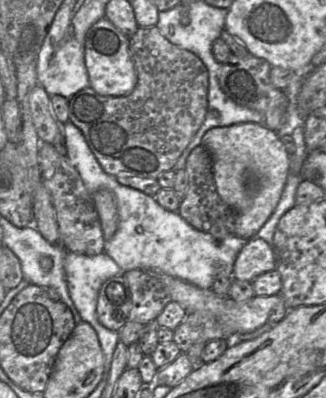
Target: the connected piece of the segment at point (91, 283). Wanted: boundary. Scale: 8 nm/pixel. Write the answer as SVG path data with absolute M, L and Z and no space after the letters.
M68 252L64 259L64 272L69 295L80 314L82 321L89 323L97 333L99 343L104 356L104 372L109 378L112 358L118 342L119 332L104 327L97 319L96 308L98 294L102 284L109 278L123 274L124 272L117 263L105 252L95 256Z

